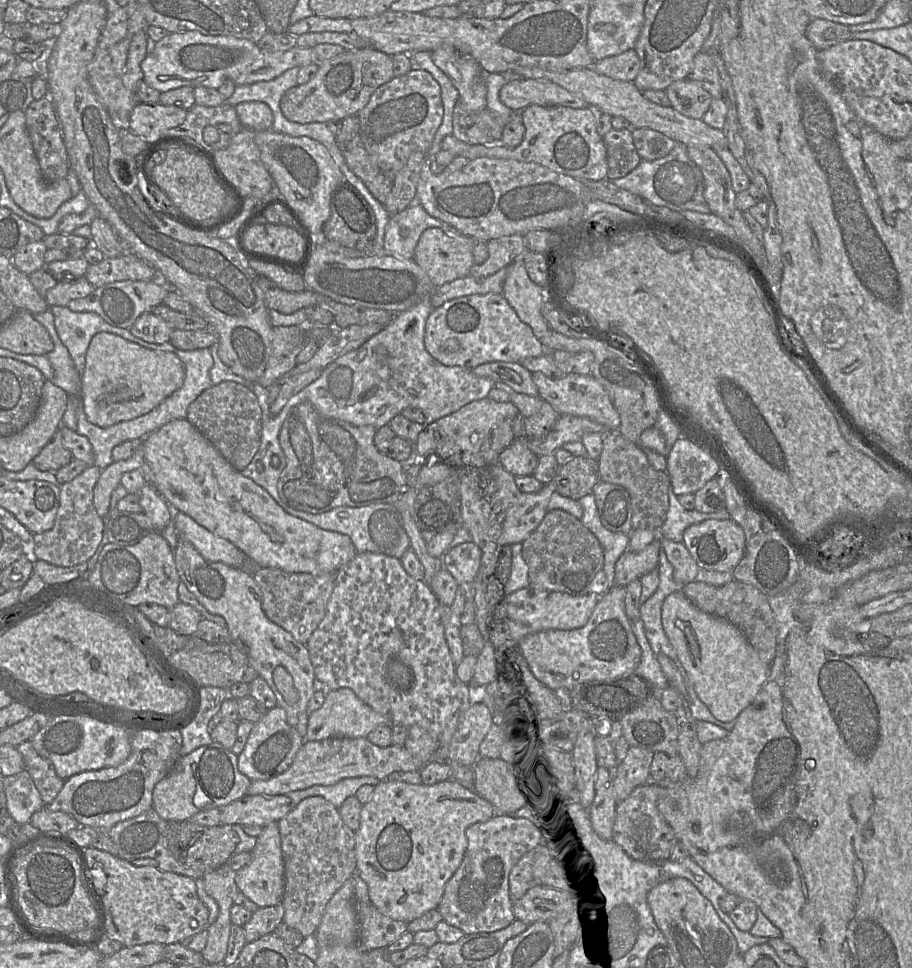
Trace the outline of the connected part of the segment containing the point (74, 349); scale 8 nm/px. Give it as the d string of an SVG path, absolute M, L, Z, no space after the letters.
M52 306L50 309L59 338L79 373L84 370L89 344L97 333L112 333L144 347L145 341L134 336L129 329L112 326L95 312L73 312L67 306Z

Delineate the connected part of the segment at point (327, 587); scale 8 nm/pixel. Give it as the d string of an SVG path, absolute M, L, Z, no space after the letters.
M258 567L252 574L261 590L261 605L265 615L291 633L295 640L306 645L325 616L326 606L334 587L335 573L313 575Z

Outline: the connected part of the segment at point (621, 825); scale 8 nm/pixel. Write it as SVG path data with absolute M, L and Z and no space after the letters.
M646 783L635 789L628 798L617 803L611 843L622 849L631 859L662 864L669 861L677 838L658 809L660 790L663 787Z

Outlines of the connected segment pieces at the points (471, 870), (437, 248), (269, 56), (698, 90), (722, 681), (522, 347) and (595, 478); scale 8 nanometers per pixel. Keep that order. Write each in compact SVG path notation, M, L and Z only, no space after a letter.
M496 813L486 822L470 825L466 829L468 847L459 868L446 883L438 906L443 920L468 934L494 932L509 926L514 920L513 904L509 890L509 875L513 866L527 852L543 843L542 825L525 817Z
M428 228L420 236L413 256L414 261L425 271L435 288L469 275L474 264L472 251L444 232L441 228Z
M186 31L168 33L157 41L154 50L141 62L141 69L143 80L162 93L182 86L218 89L226 80L236 85L269 81L293 67L301 68L315 62L313 48L295 46L285 52L271 52L244 38Z
M691 79L673 82L665 92L673 109L694 119L702 119L712 101L710 93Z
M682 591L672 593L664 601L662 624L700 700L717 720L736 721L766 682L770 665L760 659L736 626L699 610Z
M501 293L462 296L434 308L426 322L424 343L440 363L467 369L489 362L521 363L546 352L531 327L519 319Z
M574 456L560 466L554 479L556 492L567 498L579 501L593 494L594 487L600 482L597 461L588 457Z

